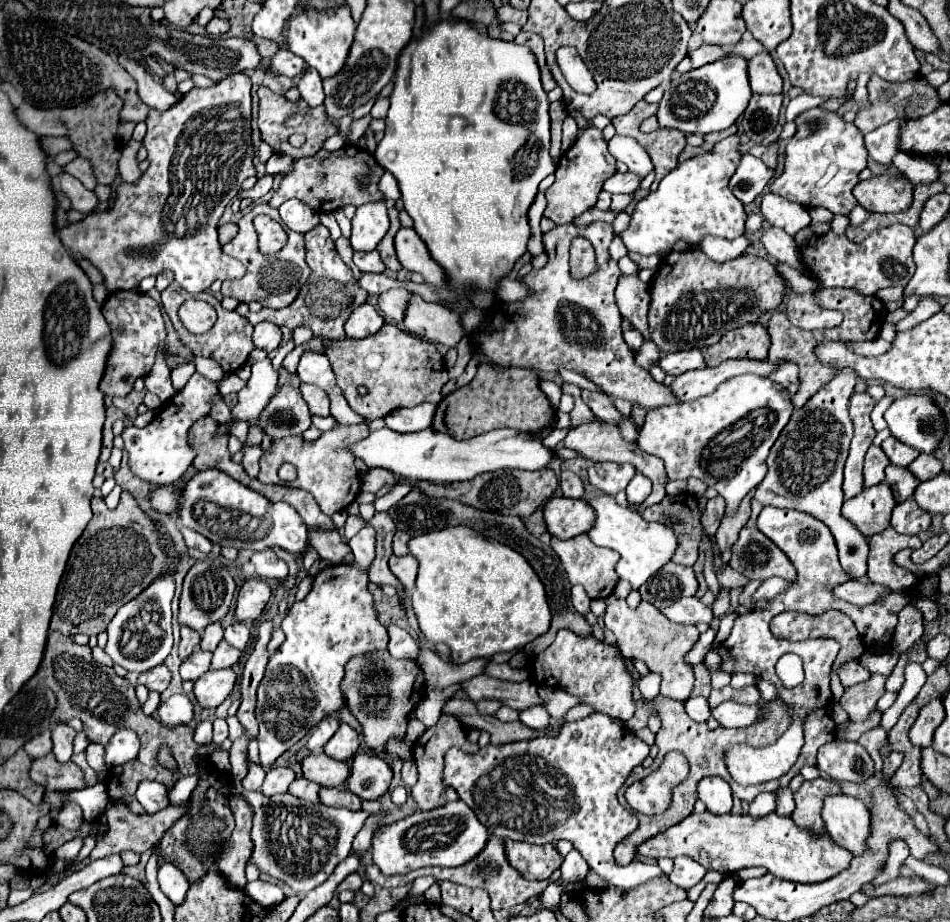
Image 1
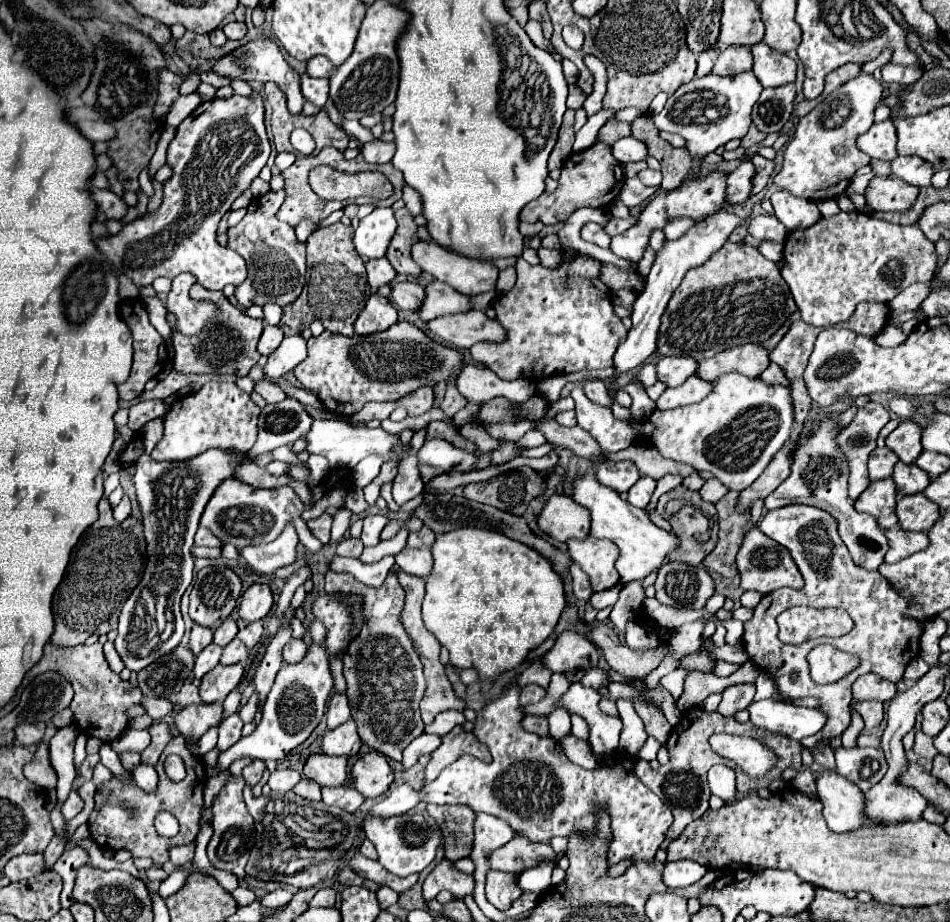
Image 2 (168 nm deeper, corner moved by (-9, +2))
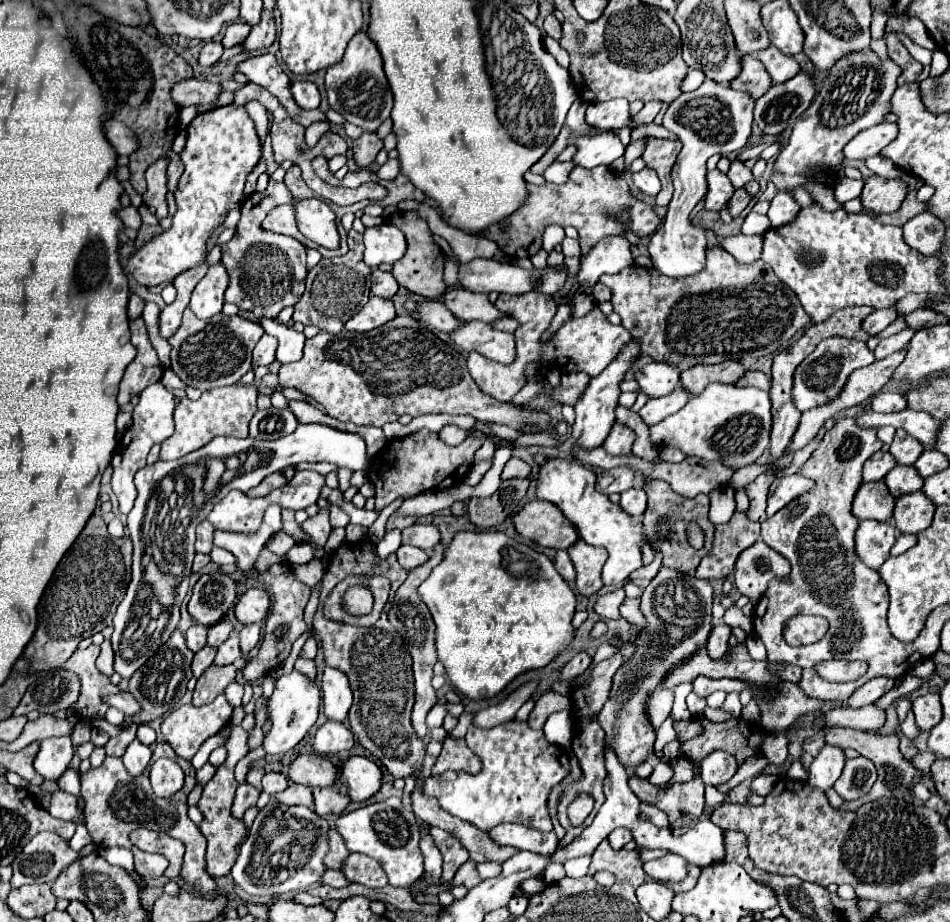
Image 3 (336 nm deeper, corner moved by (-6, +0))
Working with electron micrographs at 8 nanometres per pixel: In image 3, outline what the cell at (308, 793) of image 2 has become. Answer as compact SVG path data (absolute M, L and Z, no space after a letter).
M290 782L288 788L280 794L274 796L278 802L282 804L288 804L288 806L294 806L294 804L302 804L302 806L314 806L314 800L312 800L312 790L308 786L302 786L302 784L296 784L296 782Z

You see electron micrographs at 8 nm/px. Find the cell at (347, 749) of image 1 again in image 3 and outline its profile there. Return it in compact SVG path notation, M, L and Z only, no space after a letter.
M326 722L318 728L314 736L314 752L316 754L338 754L350 752L354 746L354 736L344 722Z

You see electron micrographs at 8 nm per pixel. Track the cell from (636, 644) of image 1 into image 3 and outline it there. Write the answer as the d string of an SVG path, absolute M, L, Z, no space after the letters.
M618 588L606 596L600 596L594 610L602 616L602 618L608 618L608 620L618 620L620 618L620 604L626 600L626 594L624 594L624 588Z

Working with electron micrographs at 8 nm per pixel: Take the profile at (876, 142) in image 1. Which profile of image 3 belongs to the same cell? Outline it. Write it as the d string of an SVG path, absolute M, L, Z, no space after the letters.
M882 122L876 124L868 130L858 132L846 146L844 146L844 154L850 160L866 160L870 156L878 156L880 150L884 146L888 146L898 134L896 124L890 122Z

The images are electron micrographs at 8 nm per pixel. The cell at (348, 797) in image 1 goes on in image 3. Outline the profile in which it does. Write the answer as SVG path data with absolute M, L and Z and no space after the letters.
M314 788L314 810L322 816L340 816L350 802L350 796L336 788Z

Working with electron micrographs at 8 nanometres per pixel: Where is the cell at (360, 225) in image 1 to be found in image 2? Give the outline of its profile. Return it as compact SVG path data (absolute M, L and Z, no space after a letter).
M375 208L369 216L359 220L355 230L355 248L363 256L363 260L383 258L389 242L397 230L397 220L391 208Z

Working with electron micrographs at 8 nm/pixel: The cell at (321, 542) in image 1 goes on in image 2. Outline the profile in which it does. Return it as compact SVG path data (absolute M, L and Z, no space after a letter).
M321 514L319 518L309 520L307 526L309 526L309 530L311 530L311 534L313 534L315 538L319 538L323 544L327 544L327 542L331 540L331 536L329 536L329 532L331 532L331 522L333 522L333 518L331 518L329 514Z

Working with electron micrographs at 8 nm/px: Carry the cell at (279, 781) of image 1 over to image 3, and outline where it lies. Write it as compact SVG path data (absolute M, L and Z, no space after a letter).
M266 774L264 778L262 778L262 790L264 792L268 792L268 794L278 794L278 792L282 792L284 788L288 786L288 778L284 776L284 774Z

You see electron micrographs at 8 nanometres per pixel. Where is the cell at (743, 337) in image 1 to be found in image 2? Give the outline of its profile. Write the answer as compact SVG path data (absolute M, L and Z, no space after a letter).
M745 344L719 352L697 368L697 376L705 382L715 382L721 374L739 372L747 378L757 378L769 366L769 352L759 344Z

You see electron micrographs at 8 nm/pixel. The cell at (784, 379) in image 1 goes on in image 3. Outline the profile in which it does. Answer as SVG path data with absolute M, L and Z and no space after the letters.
M748 372L740 382L740 386L754 386L754 388L760 388L760 390L770 390L770 378L762 372Z

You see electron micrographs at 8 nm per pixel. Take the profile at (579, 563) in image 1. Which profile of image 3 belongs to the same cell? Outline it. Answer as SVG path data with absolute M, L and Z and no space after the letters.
M578 540L576 544L570 546L568 550L574 568L576 568L576 588L582 596L592 596L598 594L600 588L604 586L602 582L602 566L608 560L606 548L600 546L590 546L584 540Z

